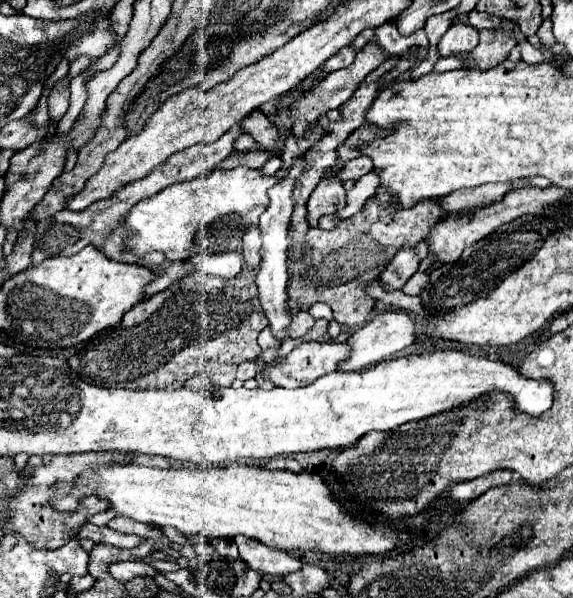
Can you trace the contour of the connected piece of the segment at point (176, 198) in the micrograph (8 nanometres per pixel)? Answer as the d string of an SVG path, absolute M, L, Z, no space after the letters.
M238 166L234 170L222 170L214 168L212 172L194 178L190 182L182 184L172 184L158 192L156 196L150 196L146 200L140 200L130 214L126 216L126 226L134 232L126 240L128 250L134 254L146 254L146 252L164 252L170 262L176 260L188 260L194 254L200 252L210 252L210 254L220 254L220 252L232 252L242 248L242 236L248 226L258 226L258 218L268 208L268 188L278 184L278 176L262 176L260 170L250 170L246 166Z

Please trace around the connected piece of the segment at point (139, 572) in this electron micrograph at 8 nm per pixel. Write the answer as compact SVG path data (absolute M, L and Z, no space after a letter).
M123 561L111 564L109 573L116 580L127 582L138 576L154 577L156 570L144 562Z

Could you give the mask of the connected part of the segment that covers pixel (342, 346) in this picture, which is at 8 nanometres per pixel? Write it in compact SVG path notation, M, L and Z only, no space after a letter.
M302 342L282 360L282 364L264 368L262 374L266 374L276 386L298 388L312 384L328 372L336 372L340 360L346 358L346 342Z

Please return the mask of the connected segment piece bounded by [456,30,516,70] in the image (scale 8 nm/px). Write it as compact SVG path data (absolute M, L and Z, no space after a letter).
M480 30L480 42L472 52L456 54L464 68L468 70L488 70L506 60L510 50L514 48L514 34L496 32L496 30Z

